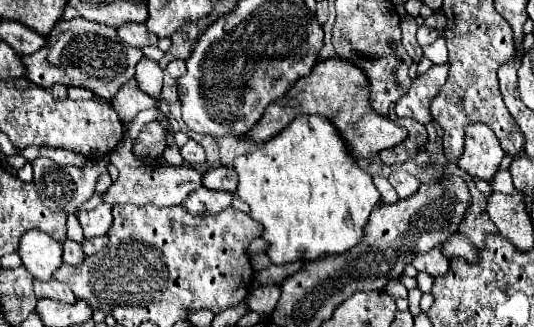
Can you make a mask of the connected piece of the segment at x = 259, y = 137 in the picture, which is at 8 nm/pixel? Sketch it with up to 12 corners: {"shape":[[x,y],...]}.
{"shape":[[319,61],[239,139],[265,143],[299,115],[327,117],[349,153],[407,137],[369,107],[365,73]]}

